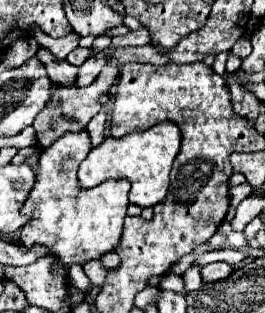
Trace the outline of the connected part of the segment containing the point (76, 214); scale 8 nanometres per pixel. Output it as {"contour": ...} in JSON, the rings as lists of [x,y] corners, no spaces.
{"contour":[[[86,131],[66,133],[50,149],[44,149],[40,169],[36,171],[36,185],[26,201],[26,207],[32,207],[32,211],[20,231],[22,245],[44,245],[64,265],[84,265],[92,259],[100,259],[104,253],[114,251],[122,237],[130,181],[104,181],[96,189],[82,191],[78,187],[76,169],[90,149],[92,145]]]}

